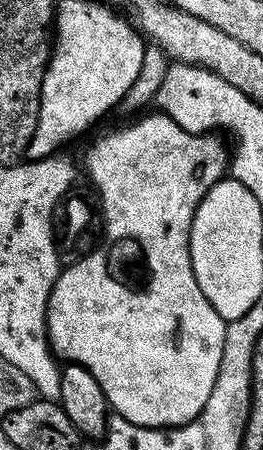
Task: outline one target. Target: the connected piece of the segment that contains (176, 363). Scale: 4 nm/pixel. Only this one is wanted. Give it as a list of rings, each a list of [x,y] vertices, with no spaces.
[[[152,111],[149,117],[140,117],[133,125],[124,125],[105,137],[100,137],[88,149],[84,157],[84,165],[92,176],[92,185],[100,192],[98,197],[98,209],[102,214],[102,233],[108,241],[95,246],[80,261],[73,265],[61,268],[58,279],[50,291],[48,310],[46,311],[46,327],[48,328],[48,345],[53,354],[61,362],[81,365],[98,379],[98,387],[106,395],[111,412],[138,427],[152,429],[174,429],[182,425],[195,422],[201,411],[206,407],[206,399],[210,399],[210,391],[214,388],[214,379],[218,379],[218,363],[222,363],[222,343],[226,339],[228,326],[210,307],[210,299],[202,295],[202,287],[198,287],[198,279],[194,279],[194,267],[190,259],[190,231],[194,223],[194,215],[210,187],[214,183],[225,180],[230,169],[230,149],[219,141],[216,135],[201,135],[198,133],[187,133],[174,119],[170,119],[165,113]]]

